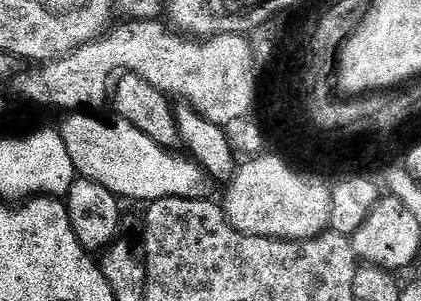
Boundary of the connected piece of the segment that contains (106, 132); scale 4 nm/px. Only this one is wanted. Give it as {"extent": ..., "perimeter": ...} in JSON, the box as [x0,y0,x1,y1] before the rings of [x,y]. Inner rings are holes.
{"extent":[58,113,217,204],"perimeter":[[[68,113],[63,126],[58,127],[59,135],[69,148],[69,160],[73,160],[78,177],[93,180],[101,184],[101,188],[109,188],[109,192],[121,200],[132,198],[142,204],[162,198],[207,200],[212,197],[211,193],[217,189],[216,180],[194,158],[157,144],[157,140],[145,136],[145,132],[133,128],[133,124],[123,118],[98,118],[95,114],[98,113]]]}

